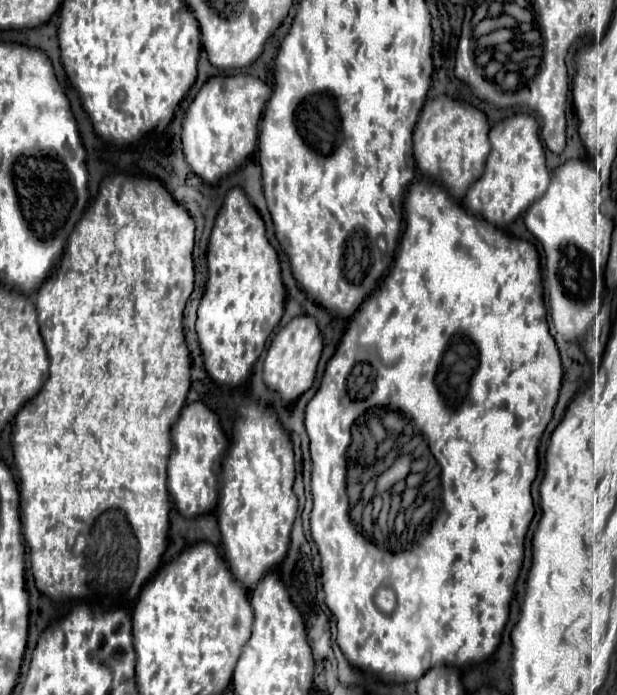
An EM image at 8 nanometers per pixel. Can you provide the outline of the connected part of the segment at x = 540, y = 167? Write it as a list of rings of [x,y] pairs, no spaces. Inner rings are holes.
[[[516,114],[498,122],[490,130],[492,152],[488,156],[484,176],[474,182],[464,198],[464,208],[490,222],[492,226],[504,230],[508,228],[526,208],[536,202],[548,188],[550,172],[546,168],[544,148],[538,138],[538,124],[528,114]]]

